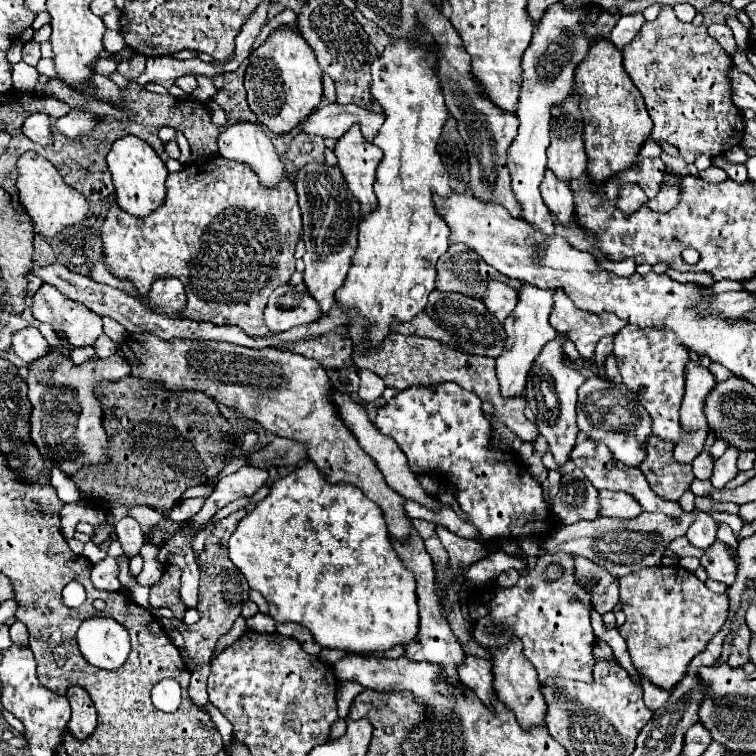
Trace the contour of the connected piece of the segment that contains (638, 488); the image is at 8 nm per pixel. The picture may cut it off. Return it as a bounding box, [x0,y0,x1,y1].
[570,440,684,514]

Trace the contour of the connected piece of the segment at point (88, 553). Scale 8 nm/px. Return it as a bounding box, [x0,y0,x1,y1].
[82,542,106,564]

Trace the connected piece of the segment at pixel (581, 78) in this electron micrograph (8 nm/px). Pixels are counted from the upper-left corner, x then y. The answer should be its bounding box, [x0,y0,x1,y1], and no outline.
[574,40,650,184]

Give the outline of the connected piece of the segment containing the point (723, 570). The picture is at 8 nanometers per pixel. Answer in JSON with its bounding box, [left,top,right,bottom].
[700,540,736,586]

